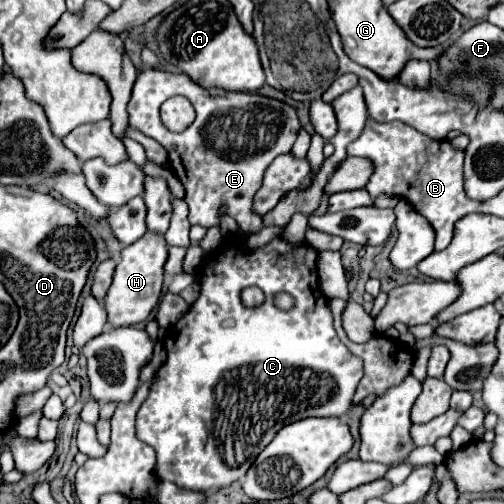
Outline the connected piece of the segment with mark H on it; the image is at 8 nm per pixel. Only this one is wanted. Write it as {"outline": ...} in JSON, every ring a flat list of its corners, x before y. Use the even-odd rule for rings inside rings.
{"outline":[[146,232,132,246,122,248,120,262,116,264,116,270,114,270,114,280,104,296,108,324,112,328,134,326,148,318,148,314,154,310,154,306,160,300,166,258,168,258,168,246,164,244,164,236,152,236,152,232]]}

